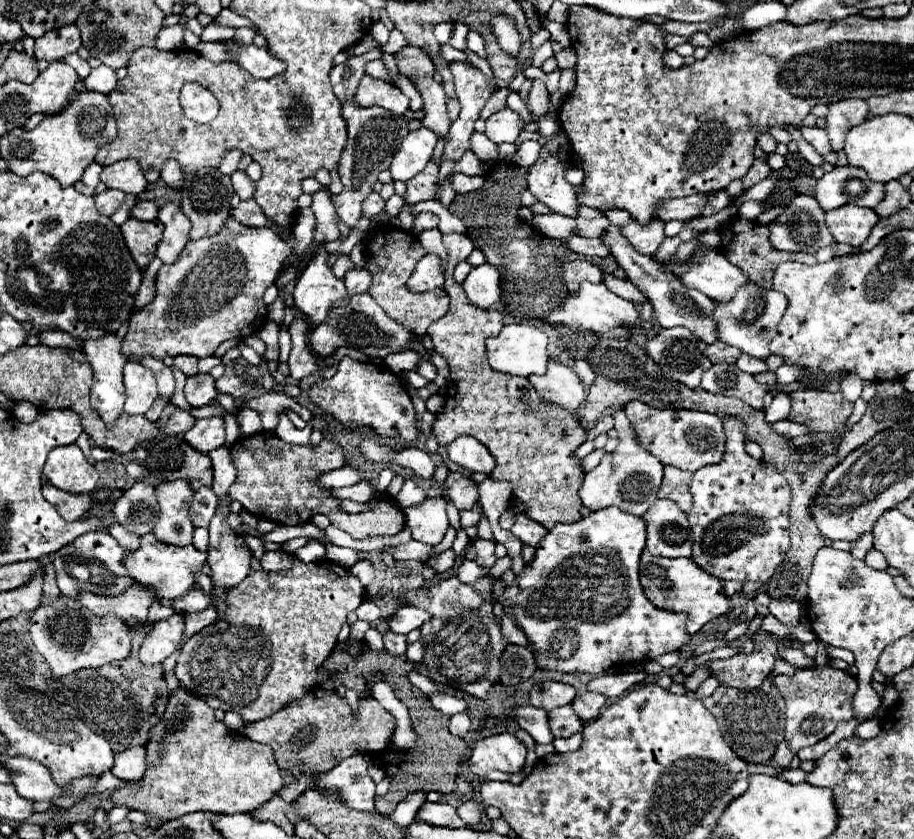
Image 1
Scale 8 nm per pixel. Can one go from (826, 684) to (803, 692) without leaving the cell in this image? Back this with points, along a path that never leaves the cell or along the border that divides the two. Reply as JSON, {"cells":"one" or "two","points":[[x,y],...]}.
{"cells":"one","points":[[819,684]]}

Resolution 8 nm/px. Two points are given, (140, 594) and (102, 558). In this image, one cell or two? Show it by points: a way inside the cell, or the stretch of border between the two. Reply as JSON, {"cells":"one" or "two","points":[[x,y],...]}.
{"cells":"two","points":[[73,597],[78,596],[78,592],[82,590],[87,590],[96,594],[121,594],[124,593],[126,586],[131,585],[132,580]]}

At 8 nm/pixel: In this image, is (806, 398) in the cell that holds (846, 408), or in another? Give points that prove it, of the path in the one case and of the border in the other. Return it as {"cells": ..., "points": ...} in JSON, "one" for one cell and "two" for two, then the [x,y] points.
{"cells":"one","points":[[826,405]]}

